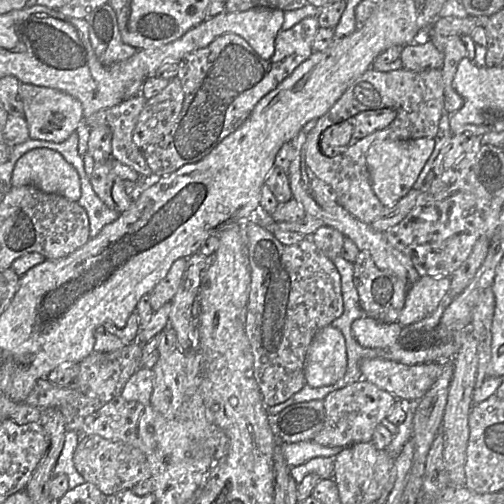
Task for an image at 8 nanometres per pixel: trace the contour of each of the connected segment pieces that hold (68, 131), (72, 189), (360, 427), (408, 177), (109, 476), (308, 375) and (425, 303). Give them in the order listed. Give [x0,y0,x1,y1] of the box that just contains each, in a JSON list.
[[18,83,84,142],[10,148,81,201],[313,379,398,447],[366,138,436,208],[73,435,151,495],[304,326,347,386],[398,277,450,326]]

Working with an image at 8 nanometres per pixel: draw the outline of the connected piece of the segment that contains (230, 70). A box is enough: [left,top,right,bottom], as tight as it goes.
[142,16,319,177]

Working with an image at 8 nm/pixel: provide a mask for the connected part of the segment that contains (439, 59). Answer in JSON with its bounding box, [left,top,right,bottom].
[400,41,444,72]

